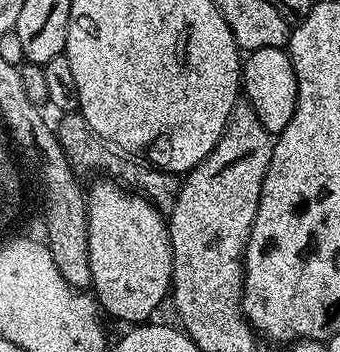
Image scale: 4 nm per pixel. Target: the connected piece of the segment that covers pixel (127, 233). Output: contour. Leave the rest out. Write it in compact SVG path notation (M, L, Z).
M97 178L87 188L87 238L89 239L89 257L91 258L91 285L95 300L103 309L106 317L126 320L126 325L136 326L148 321L149 316L161 303L166 303L173 283L173 255L169 241L169 225L152 200L126 190L116 180Z

